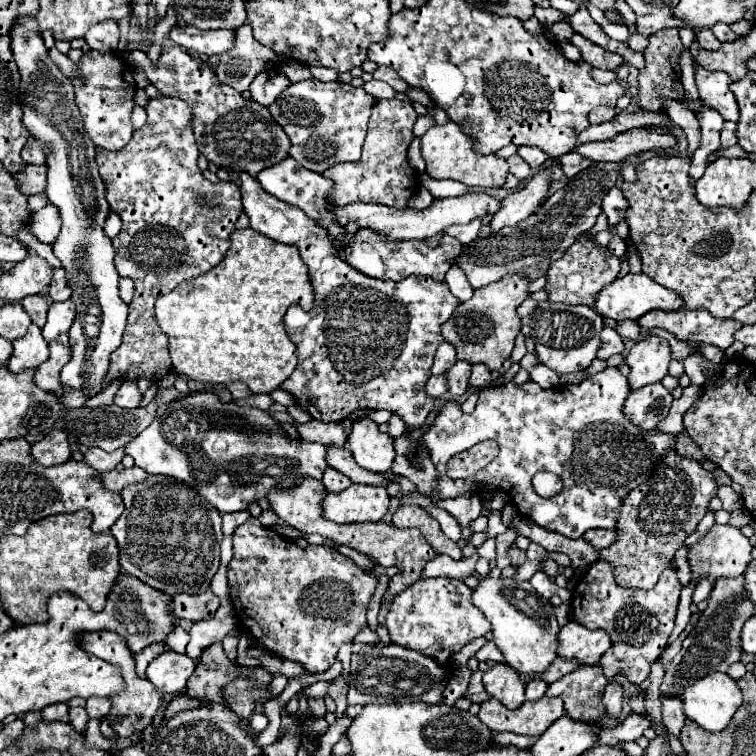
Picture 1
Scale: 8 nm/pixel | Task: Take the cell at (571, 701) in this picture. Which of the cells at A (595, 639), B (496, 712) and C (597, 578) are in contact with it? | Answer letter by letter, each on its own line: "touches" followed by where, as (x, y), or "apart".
A: touches (589, 665)
B: touches (559, 698)
C: touches (603, 673)

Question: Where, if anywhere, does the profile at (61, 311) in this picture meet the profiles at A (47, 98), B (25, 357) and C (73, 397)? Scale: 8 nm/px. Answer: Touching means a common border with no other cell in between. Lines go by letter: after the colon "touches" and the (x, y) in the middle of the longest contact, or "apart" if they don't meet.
A: touches (75, 313)
B: touches (43, 337)
C: apart

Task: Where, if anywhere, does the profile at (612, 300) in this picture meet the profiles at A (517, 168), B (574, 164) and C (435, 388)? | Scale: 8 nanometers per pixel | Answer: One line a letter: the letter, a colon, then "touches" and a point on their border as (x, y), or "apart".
A: apart
B: apart
C: apart

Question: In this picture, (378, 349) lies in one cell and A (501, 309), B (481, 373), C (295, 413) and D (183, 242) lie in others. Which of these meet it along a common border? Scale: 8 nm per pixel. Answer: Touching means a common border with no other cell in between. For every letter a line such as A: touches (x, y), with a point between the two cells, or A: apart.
A: touches (446, 320)
B: apart
C: touches (304, 410)
D: touches (240, 195)

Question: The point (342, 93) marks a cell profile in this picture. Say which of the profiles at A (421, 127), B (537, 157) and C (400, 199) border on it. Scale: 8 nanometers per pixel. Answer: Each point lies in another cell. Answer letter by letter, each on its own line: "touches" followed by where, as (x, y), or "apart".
A: apart
B: apart
C: touches (362, 146)

